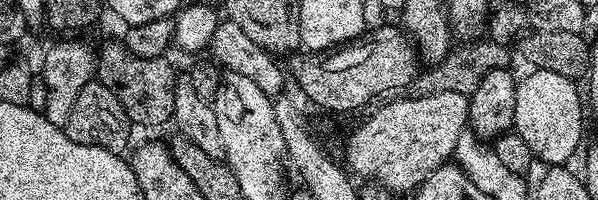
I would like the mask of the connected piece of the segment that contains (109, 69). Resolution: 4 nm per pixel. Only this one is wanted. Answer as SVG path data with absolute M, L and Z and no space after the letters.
M120 42L104 44L98 48L95 79L99 80L102 86L114 90L114 98L118 98L118 102L122 102L122 110L126 110L133 125L145 124L148 128L154 127L155 124L165 123L167 125L172 119L174 110L174 90L178 73L166 61L167 59L164 58L138 58L134 54L130 54L130 50Z

